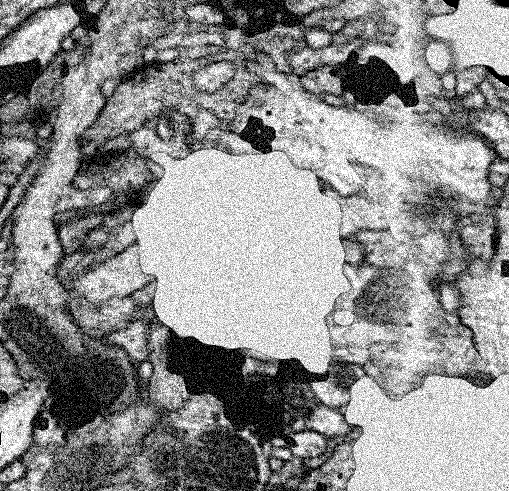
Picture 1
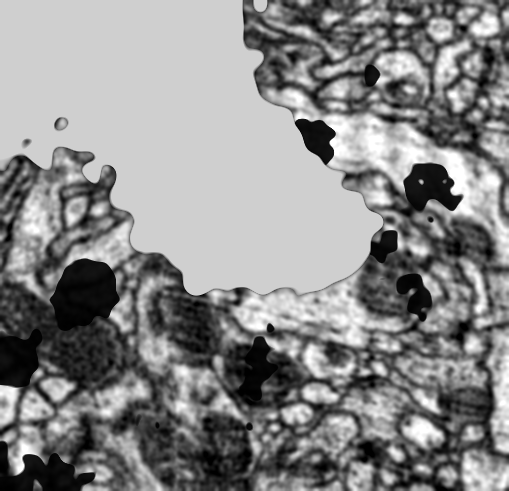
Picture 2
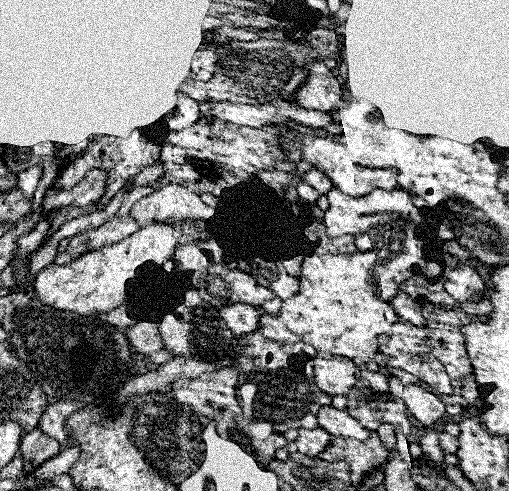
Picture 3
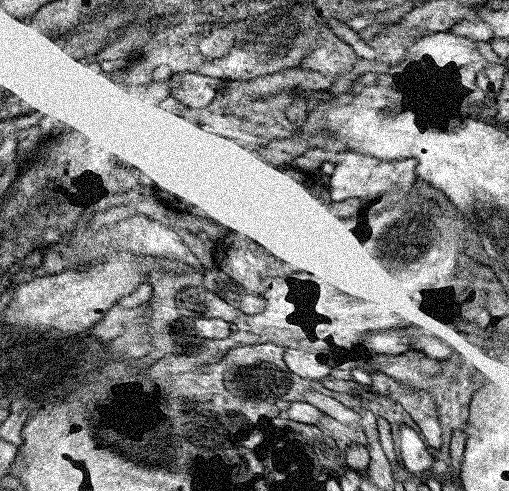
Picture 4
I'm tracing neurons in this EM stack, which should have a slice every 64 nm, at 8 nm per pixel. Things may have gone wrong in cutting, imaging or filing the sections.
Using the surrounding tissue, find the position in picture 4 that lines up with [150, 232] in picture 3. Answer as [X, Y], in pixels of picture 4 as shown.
[122, 258]

